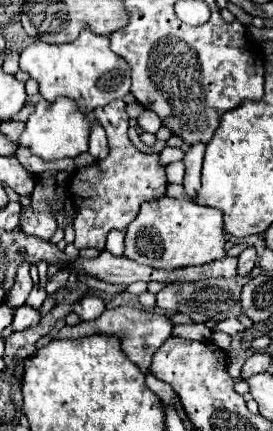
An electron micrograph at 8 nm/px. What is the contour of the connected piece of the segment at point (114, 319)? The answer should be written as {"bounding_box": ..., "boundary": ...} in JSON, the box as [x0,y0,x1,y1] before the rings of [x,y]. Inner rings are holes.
{"bounding_box":[46,307,172,375],"boundary":[[[116,307],[116,309],[106,309],[98,319],[94,321],[82,321],[74,327],[66,325],[60,333],[56,333],[54,337],[46,337],[46,339],[76,339],[76,337],[84,337],[84,335],[96,335],[96,333],[106,333],[106,335],[120,335],[122,337],[122,351],[130,357],[132,363],[136,363],[140,367],[140,371],[144,375],[150,373],[150,361],[152,355],[156,353],[156,349],[172,335],[172,321],[166,315],[158,315],[158,313],[148,313],[142,309],[132,309],[132,307]]]}

